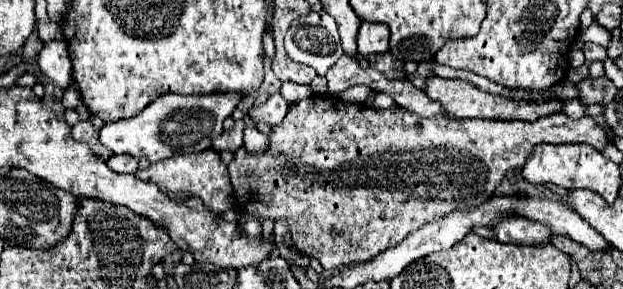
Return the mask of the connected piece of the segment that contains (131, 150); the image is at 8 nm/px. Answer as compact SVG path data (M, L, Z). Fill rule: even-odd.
M216 94L216 96L160 96L140 116L132 120L118 120L100 130L100 144L114 154L130 154L134 158L148 158L158 162L174 154L194 154L210 148L212 140L222 134L222 124L232 116L242 94Z

